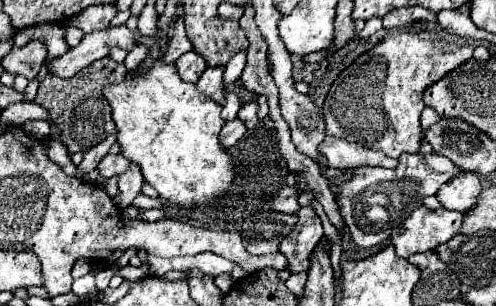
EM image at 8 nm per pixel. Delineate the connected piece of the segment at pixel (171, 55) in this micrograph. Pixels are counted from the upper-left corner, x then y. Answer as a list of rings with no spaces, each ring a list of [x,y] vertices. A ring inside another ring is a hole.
[[[179,16],[174,22],[173,30],[174,33],[172,37],[170,37],[168,51],[166,51],[166,55],[162,57],[166,63],[174,63],[180,55],[184,55],[184,53],[188,53],[188,51],[192,51],[192,49],[194,49],[194,47],[190,45],[188,37],[186,37],[184,19],[182,16]]]

